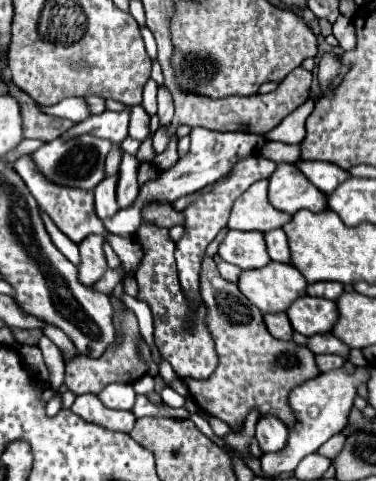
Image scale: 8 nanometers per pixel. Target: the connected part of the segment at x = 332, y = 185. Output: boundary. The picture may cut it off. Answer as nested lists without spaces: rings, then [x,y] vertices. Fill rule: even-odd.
[[[298,161],[298,169],[326,195],[330,195],[342,181],[350,177],[350,173],[342,167],[334,167],[334,163],[322,161]]]

